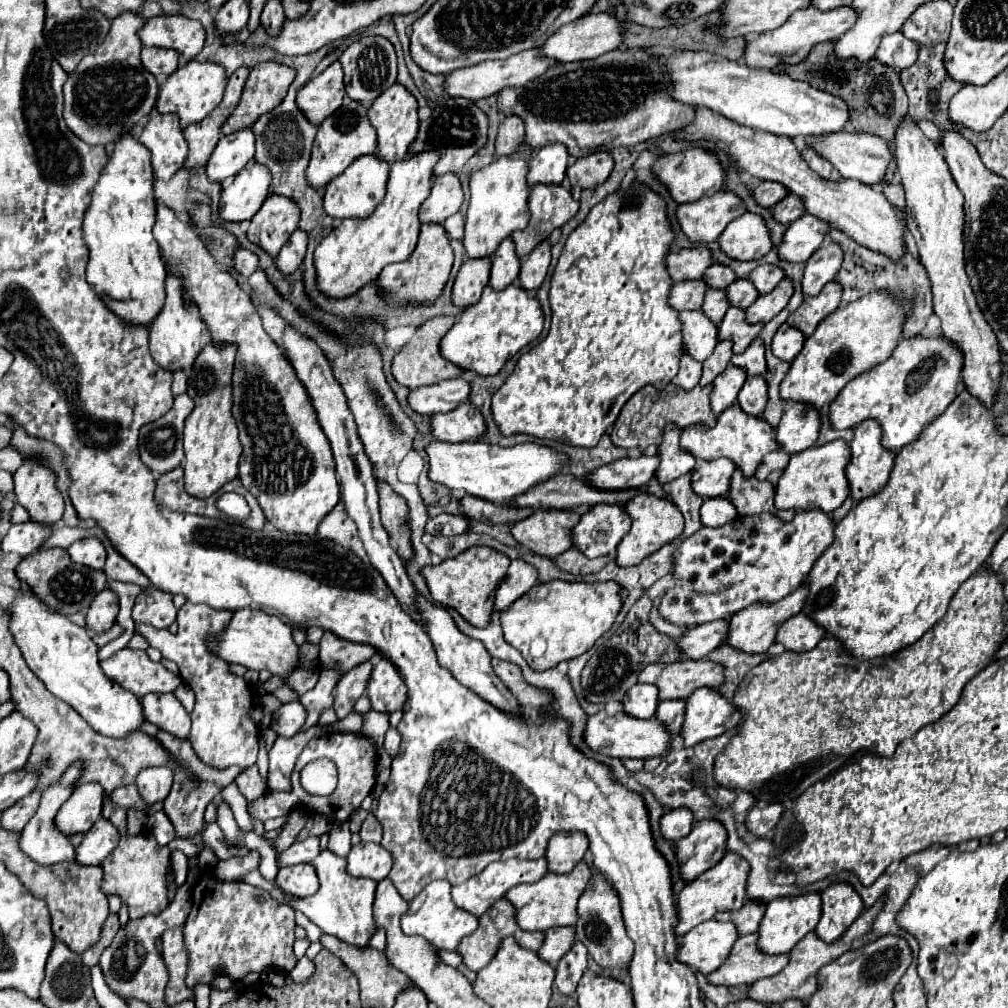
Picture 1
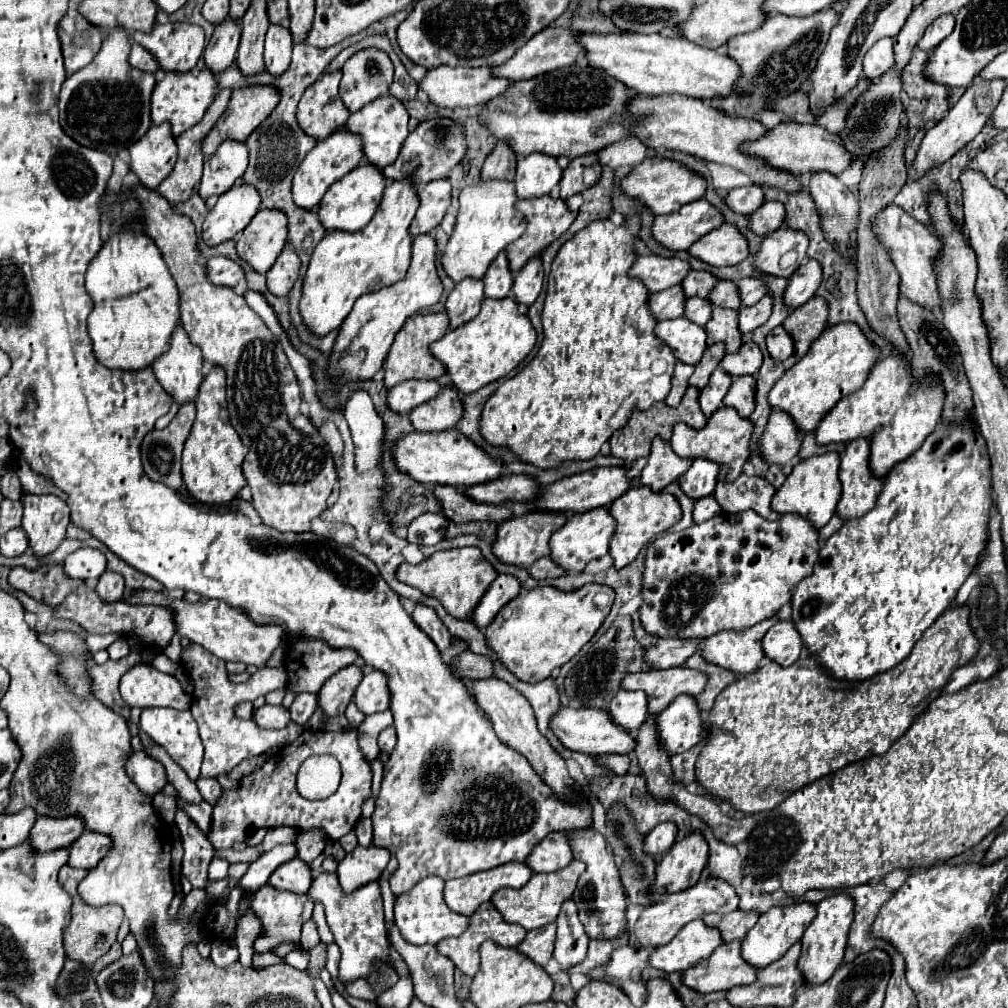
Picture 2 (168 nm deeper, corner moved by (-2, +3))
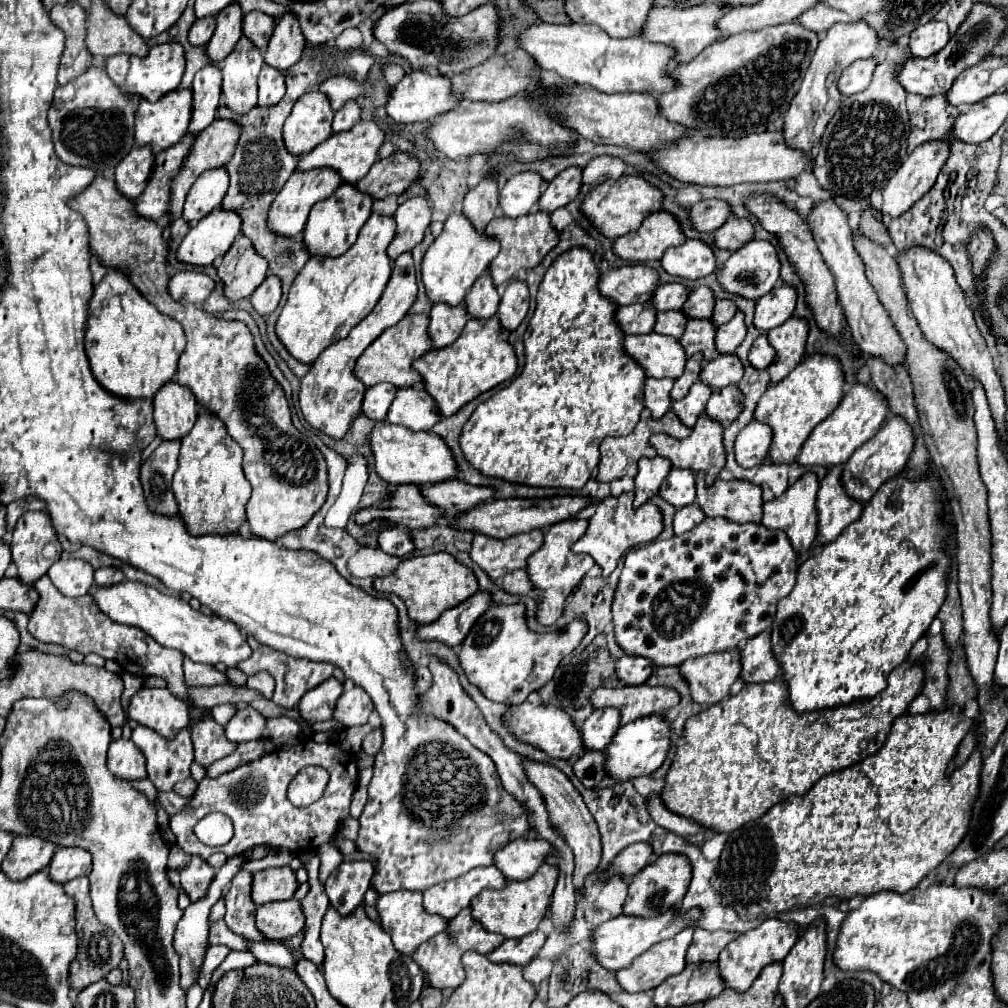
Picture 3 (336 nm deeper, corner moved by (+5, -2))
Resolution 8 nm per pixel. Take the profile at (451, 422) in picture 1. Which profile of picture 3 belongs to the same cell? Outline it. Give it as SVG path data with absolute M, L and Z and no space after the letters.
M397 388L395 400L387 412L391 424L401 424L409 430L429 430L439 422L435 400L417 388Z

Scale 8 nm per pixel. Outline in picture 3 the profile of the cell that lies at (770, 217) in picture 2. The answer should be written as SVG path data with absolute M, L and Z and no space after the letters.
M731 216L721 228L713 232L713 244L729 252L739 250L743 244L751 240L753 240L753 224L745 218L737 220L735 216Z

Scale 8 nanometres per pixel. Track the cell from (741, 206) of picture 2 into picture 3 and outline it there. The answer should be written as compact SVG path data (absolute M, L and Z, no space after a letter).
M699 200L689 208L689 222L697 232L715 232L729 216L731 208L723 200Z

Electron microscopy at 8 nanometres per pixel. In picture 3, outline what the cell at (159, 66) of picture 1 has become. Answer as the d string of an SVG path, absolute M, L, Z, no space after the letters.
M115 54L105 60L105 72L117 86L123 86L127 70L129 70L129 56L127 54Z

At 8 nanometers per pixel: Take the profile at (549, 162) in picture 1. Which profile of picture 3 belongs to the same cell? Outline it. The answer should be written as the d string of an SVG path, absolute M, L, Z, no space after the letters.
M523 172L507 180L499 194L499 208L503 216L517 218L529 214L541 196L541 176L535 172Z

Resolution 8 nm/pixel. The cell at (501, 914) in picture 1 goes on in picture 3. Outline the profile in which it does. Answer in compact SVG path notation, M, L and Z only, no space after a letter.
M465 908L463 912L459 912L459 916L455 916L449 926L439 932L437 936L433 936L431 940L423 942L415 952L413 952L413 960L423 968L423 972L427 974L427 984L431 988L457 988L463 980L465 980L465 970L461 966L461 956L467 950L475 950L481 954L489 954L493 952L501 942L505 940L505 936L501 934L491 934L487 930L483 930L473 918L471 918L471 908Z

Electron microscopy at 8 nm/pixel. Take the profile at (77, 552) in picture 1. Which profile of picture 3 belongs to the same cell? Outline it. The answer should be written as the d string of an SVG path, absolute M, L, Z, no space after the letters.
M59 560L51 566L49 578L63 596L77 598L89 592L93 584L93 568L85 560Z

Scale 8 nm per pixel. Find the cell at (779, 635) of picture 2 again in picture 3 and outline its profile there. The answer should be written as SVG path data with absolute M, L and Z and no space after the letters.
M761 632L747 640L741 648L741 674L739 678L745 684L771 682L779 676L779 662L771 652L771 636L769 632Z

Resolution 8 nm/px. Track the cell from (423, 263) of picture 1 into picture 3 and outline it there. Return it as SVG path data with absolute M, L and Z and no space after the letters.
M401 254L395 262L393 262L393 274L391 280L387 282L387 288L383 292L383 296L379 298L377 306L369 312L369 316L357 324L347 338L331 344L329 348L323 350L323 356L319 356L315 360L315 364L311 366L311 370L307 372L307 376L301 380L301 390L299 390L299 408L303 412L303 418L317 430L325 432L327 436L331 436L333 440L341 440L353 420L359 416L361 412L361 400L365 394L365 386L361 380L355 378L353 368L357 358L365 352L365 348L387 328L395 326L405 314L407 310L413 306L417 296L417 282L415 282L415 270L413 270L413 258L411 254Z

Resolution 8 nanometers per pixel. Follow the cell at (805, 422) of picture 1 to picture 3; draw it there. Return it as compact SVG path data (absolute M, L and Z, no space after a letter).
M753 420L735 438L735 460L743 468L761 466L769 446L771 446L771 428L767 428L767 424L759 424L757 420Z

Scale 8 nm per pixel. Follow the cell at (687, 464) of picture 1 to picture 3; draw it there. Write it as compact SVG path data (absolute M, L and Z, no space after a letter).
M661 456L655 458L641 458L639 460L639 474L635 476L635 506L649 502L657 492L667 474L671 472L671 464Z

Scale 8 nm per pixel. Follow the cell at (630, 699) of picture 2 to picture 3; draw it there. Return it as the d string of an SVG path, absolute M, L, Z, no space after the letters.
M601 708L595 710L581 726L581 740L585 750L605 750L619 728L619 710Z

